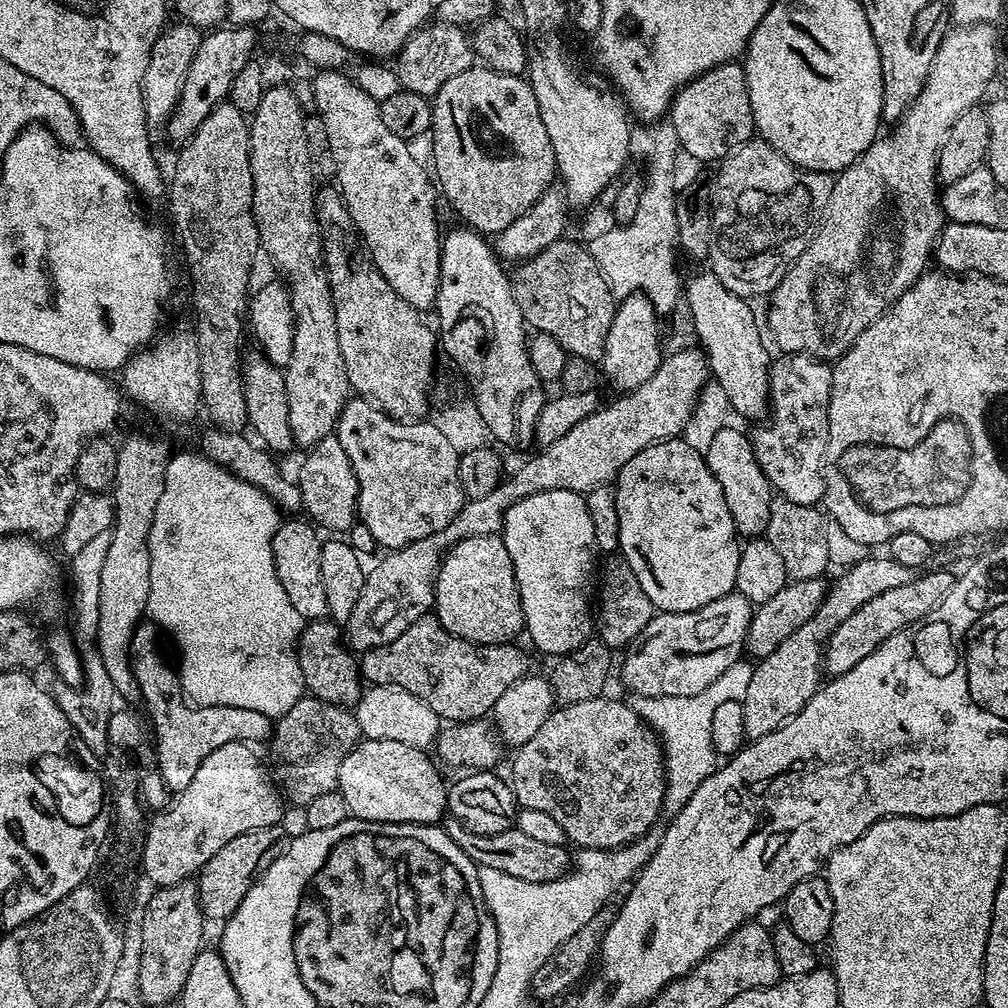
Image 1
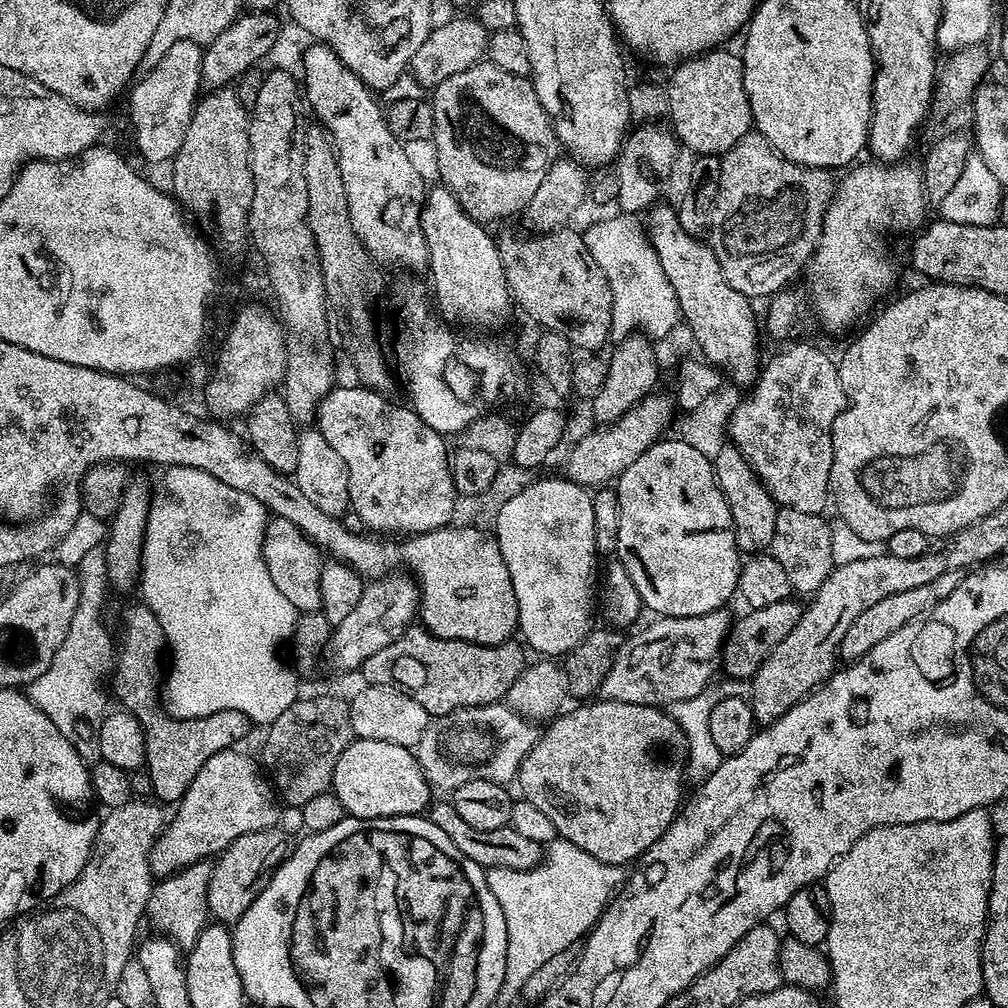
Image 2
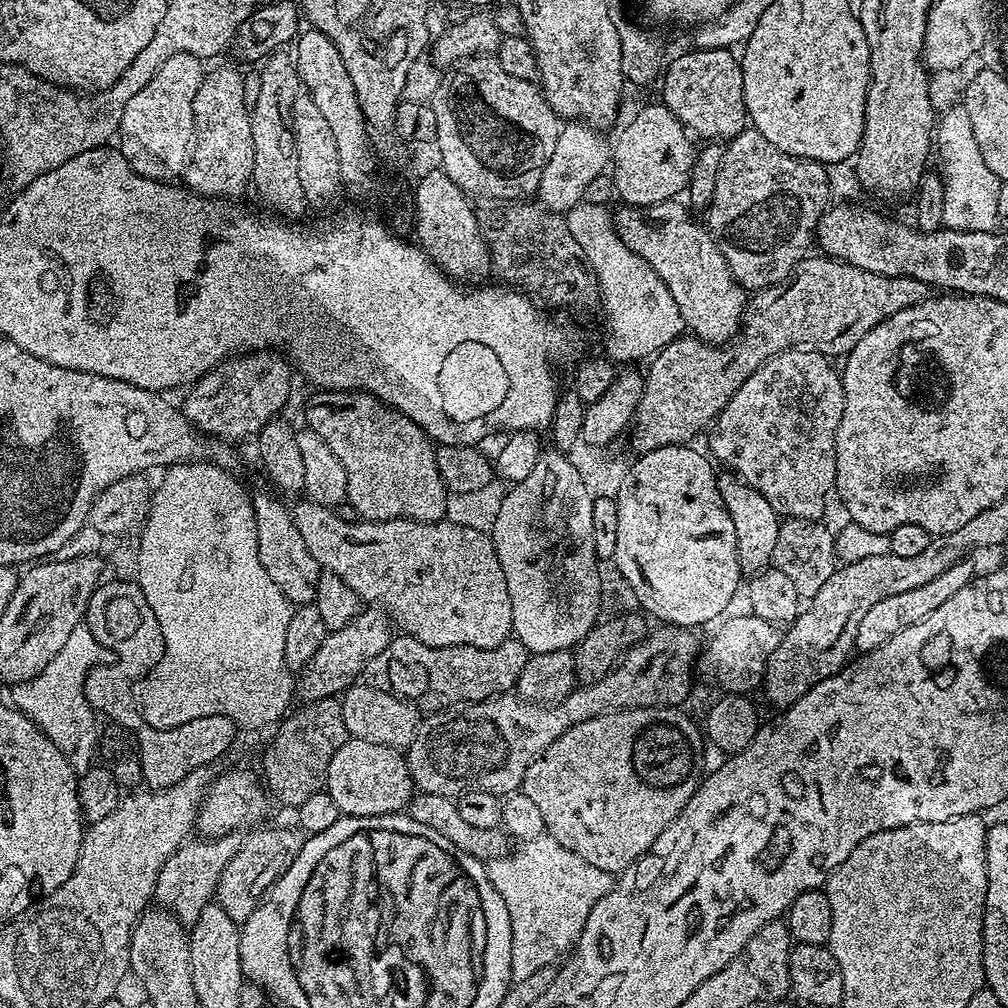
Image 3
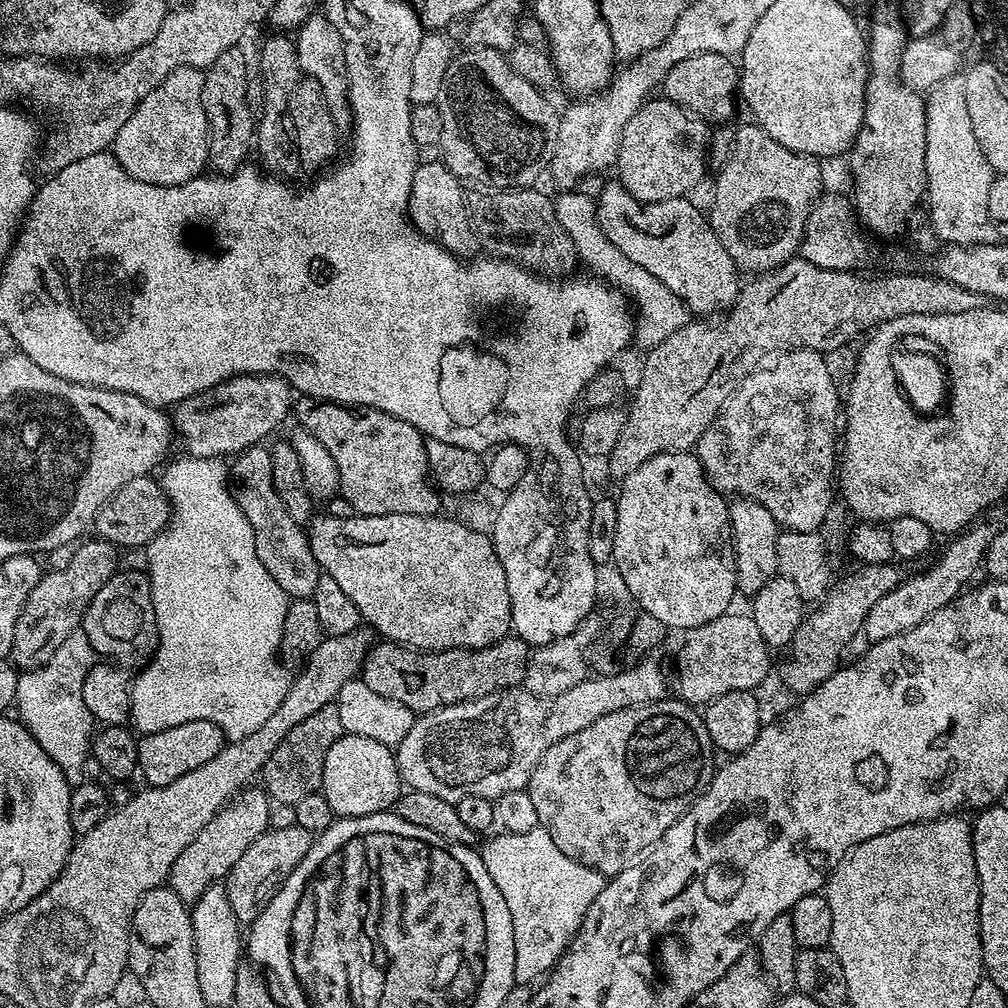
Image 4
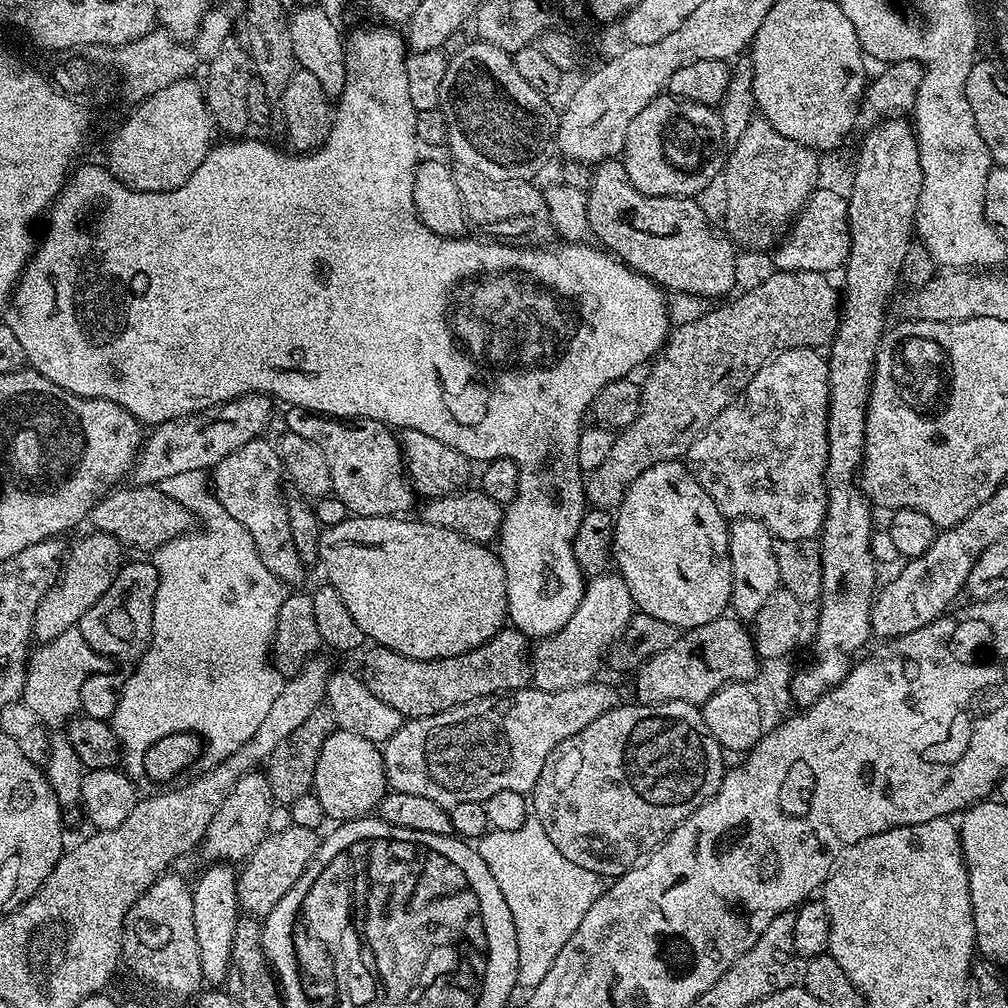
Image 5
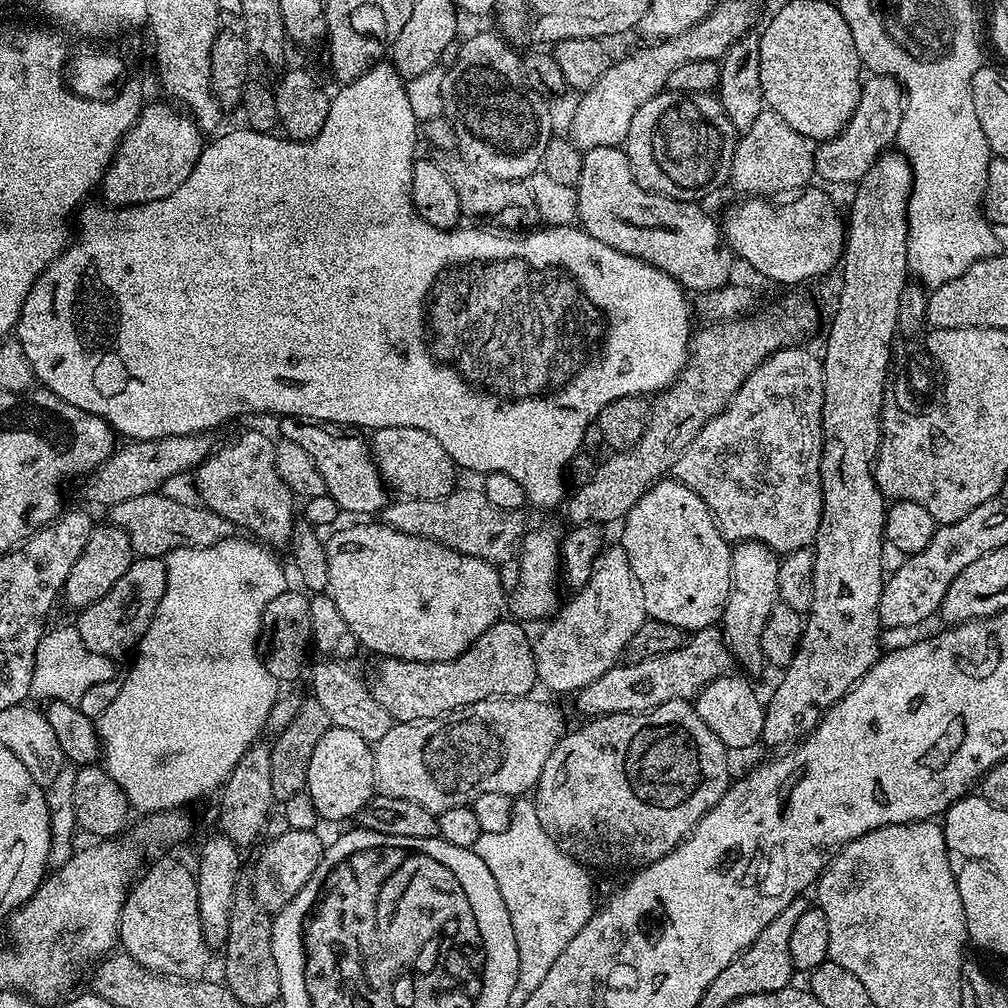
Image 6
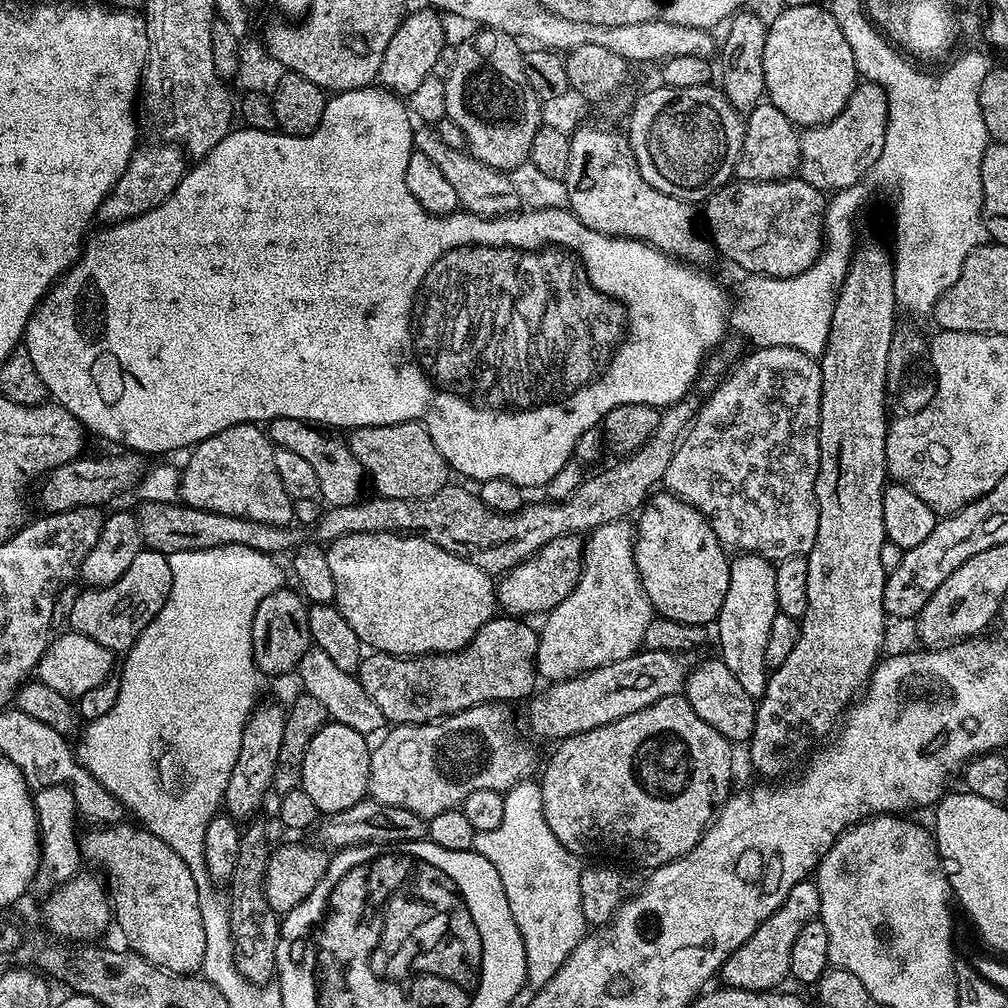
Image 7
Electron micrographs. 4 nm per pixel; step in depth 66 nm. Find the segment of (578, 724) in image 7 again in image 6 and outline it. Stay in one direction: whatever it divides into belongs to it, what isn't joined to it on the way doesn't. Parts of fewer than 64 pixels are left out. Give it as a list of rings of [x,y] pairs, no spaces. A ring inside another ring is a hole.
[[[719,627],[699,628],[685,639],[684,645],[678,650],[670,650],[666,654],[651,656],[645,660],[617,663],[615,668],[606,670],[602,678],[590,682],[590,686],[581,688],[575,693],[576,708],[584,715],[584,718],[597,716],[609,716],[619,712],[646,712],[649,708],[657,708],[671,700],[695,701],[696,696],[710,682],[714,682],[719,676],[727,676],[733,671],[734,661],[732,652],[728,648],[728,642],[724,639],[723,631]]]

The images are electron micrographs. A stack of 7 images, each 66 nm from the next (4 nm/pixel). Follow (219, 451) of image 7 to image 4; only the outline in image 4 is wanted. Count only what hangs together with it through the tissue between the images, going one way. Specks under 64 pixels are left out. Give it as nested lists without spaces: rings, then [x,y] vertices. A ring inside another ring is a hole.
[[[257,446],[239,453],[230,464],[230,491],[236,497],[236,505],[246,514],[250,530],[254,530],[254,550],[258,550],[258,562],[266,566],[270,578],[282,586],[292,600],[306,600],[314,594],[318,578],[322,574],[320,564],[310,550],[308,533],[294,518],[290,518],[278,490],[274,490],[272,477],[272,453],[267,447]]]

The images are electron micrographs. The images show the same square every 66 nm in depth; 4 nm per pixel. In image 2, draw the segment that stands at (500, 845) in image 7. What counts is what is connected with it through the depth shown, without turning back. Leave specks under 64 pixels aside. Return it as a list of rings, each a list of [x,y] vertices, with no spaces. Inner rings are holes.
[[[567,842],[553,843],[537,868],[487,869],[486,882],[490,886],[490,894],[498,898],[502,918],[506,918],[503,995],[515,997],[526,978],[530,978],[546,958],[569,951],[573,947],[571,944],[579,945],[625,880],[626,872],[621,865],[598,862],[598,858],[586,854],[586,850]]]

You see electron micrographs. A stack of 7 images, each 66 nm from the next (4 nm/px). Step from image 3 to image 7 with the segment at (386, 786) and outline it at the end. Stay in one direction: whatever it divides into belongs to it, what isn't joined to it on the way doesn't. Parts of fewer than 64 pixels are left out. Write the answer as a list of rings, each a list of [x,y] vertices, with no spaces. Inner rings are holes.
[[[335,722],[322,725],[318,734],[310,738],[310,746],[306,746],[306,758],[302,758],[300,787],[306,790],[306,794],[310,794],[317,813],[350,810],[350,806],[368,796],[372,748],[364,740],[367,740],[365,733],[350,730],[350,726]]]

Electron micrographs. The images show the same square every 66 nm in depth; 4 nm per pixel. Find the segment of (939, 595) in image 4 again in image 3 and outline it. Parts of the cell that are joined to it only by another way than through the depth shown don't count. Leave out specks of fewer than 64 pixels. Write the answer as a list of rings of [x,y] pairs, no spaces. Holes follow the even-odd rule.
[[[971,559],[960,560],[954,566],[950,566],[950,570],[938,574],[938,578],[926,582],[926,586],[918,586],[918,590],[906,590],[903,594],[893,594],[890,598],[882,598],[882,602],[874,602],[874,606],[870,606],[870,610],[866,610],[866,614],[858,626],[856,648],[864,654],[873,652],[878,646],[882,646],[882,642],[894,638],[894,634],[898,634],[898,630],[902,630],[906,626],[914,626],[925,620],[930,614],[934,614],[934,610],[938,610],[938,606],[942,606],[942,602],[946,602],[954,594],[958,594],[958,590],[962,590],[962,586],[966,586],[973,580],[972,563]]]

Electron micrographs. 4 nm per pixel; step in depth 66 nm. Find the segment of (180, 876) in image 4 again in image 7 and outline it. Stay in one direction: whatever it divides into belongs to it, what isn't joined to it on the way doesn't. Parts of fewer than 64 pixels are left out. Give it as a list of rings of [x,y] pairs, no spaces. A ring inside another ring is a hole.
[[[257,703],[244,727],[242,746],[238,750],[238,762],[234,762],[230,782],[224,791],[222,804],[227,815],[233,818],[256,816],[254,814],[259,810],[264,795],[272,788],[274,766],[278,766],[278,749],[282,747],[282,730],[286,730],[285,705]]]

